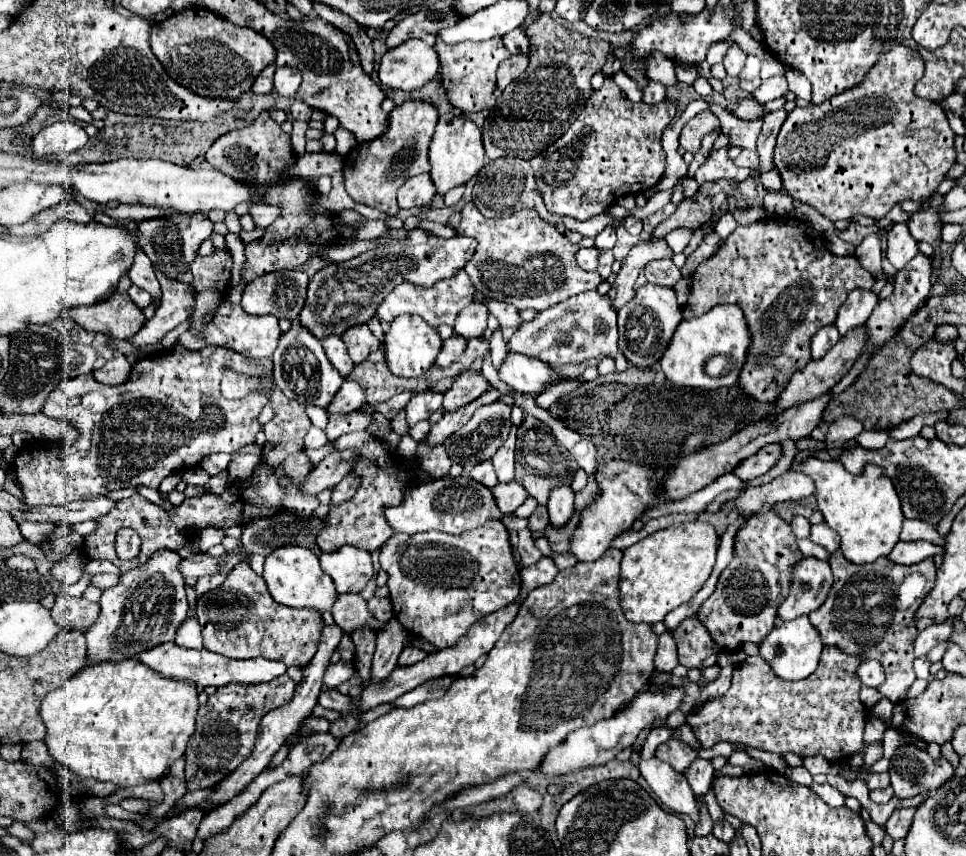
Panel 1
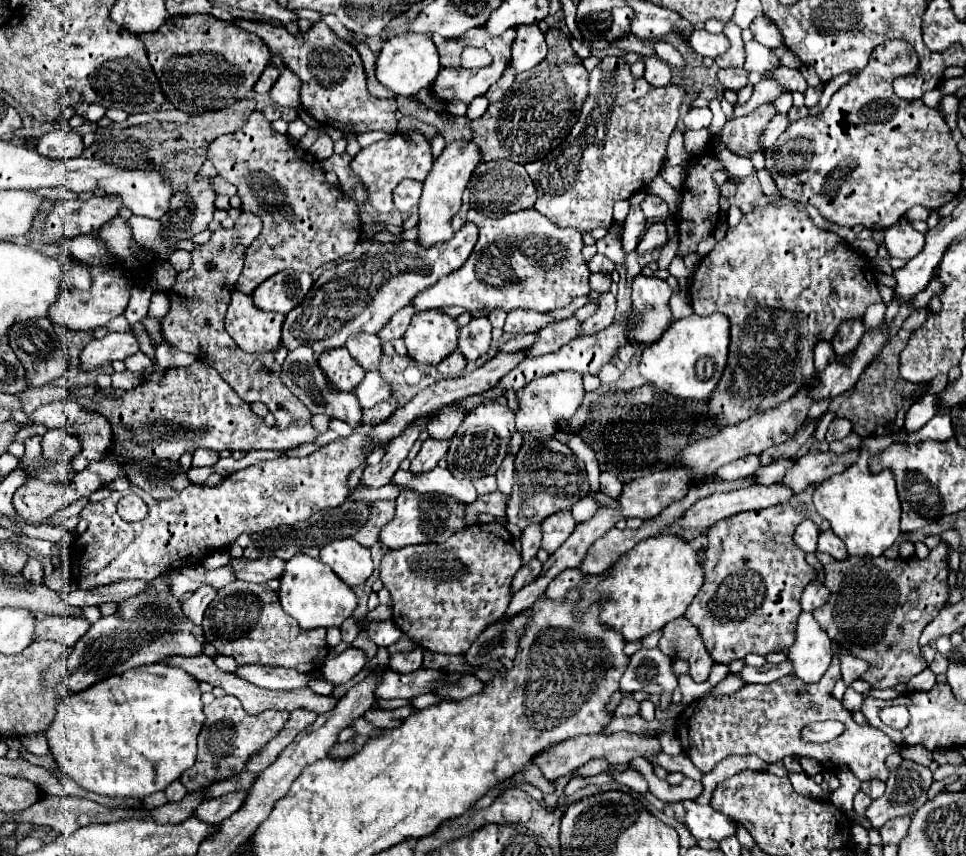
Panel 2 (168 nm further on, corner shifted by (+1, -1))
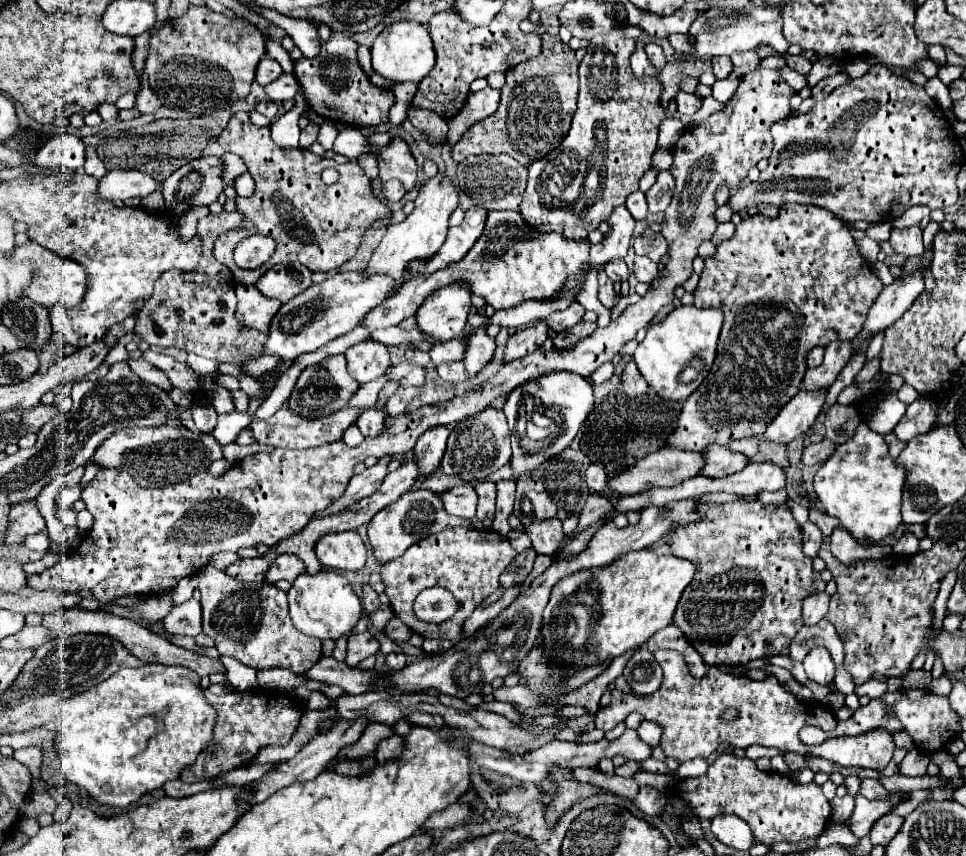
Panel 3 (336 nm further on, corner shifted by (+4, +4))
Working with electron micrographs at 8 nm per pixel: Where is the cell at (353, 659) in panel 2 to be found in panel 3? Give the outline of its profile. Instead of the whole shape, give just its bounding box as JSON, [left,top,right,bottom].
[347,633,379,667]

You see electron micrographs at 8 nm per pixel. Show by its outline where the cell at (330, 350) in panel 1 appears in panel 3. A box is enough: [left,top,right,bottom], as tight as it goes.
[287,355,359,419]

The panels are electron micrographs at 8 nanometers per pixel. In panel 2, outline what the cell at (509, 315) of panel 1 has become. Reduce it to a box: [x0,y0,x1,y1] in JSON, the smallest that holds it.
[504,310,554,334]

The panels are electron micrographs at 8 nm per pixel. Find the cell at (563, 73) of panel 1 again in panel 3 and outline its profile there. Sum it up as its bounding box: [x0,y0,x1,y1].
[451,35,579,165]

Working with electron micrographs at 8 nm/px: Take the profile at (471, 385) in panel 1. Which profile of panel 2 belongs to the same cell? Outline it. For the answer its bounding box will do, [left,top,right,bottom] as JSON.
[426,404,466,438]

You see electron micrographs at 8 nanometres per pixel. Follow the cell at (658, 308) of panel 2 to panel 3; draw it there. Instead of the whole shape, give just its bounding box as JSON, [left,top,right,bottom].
[633,257,659,281]

